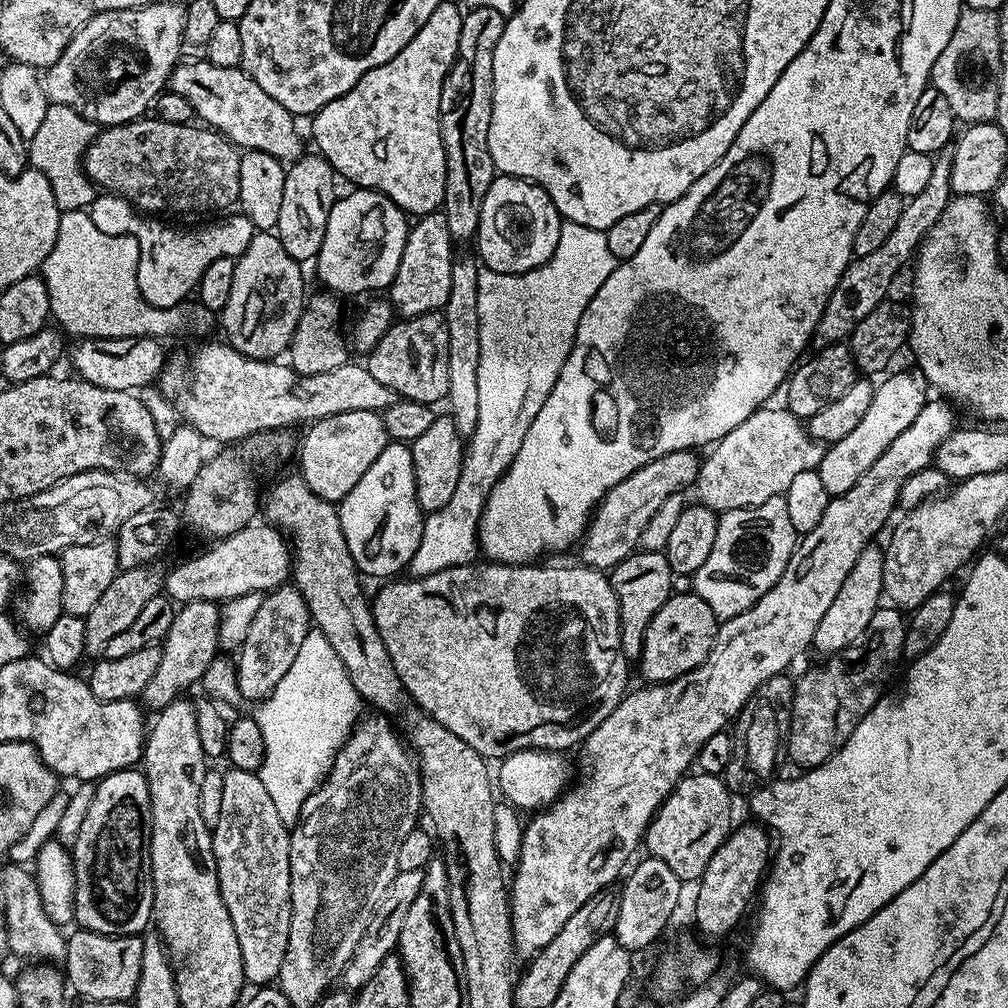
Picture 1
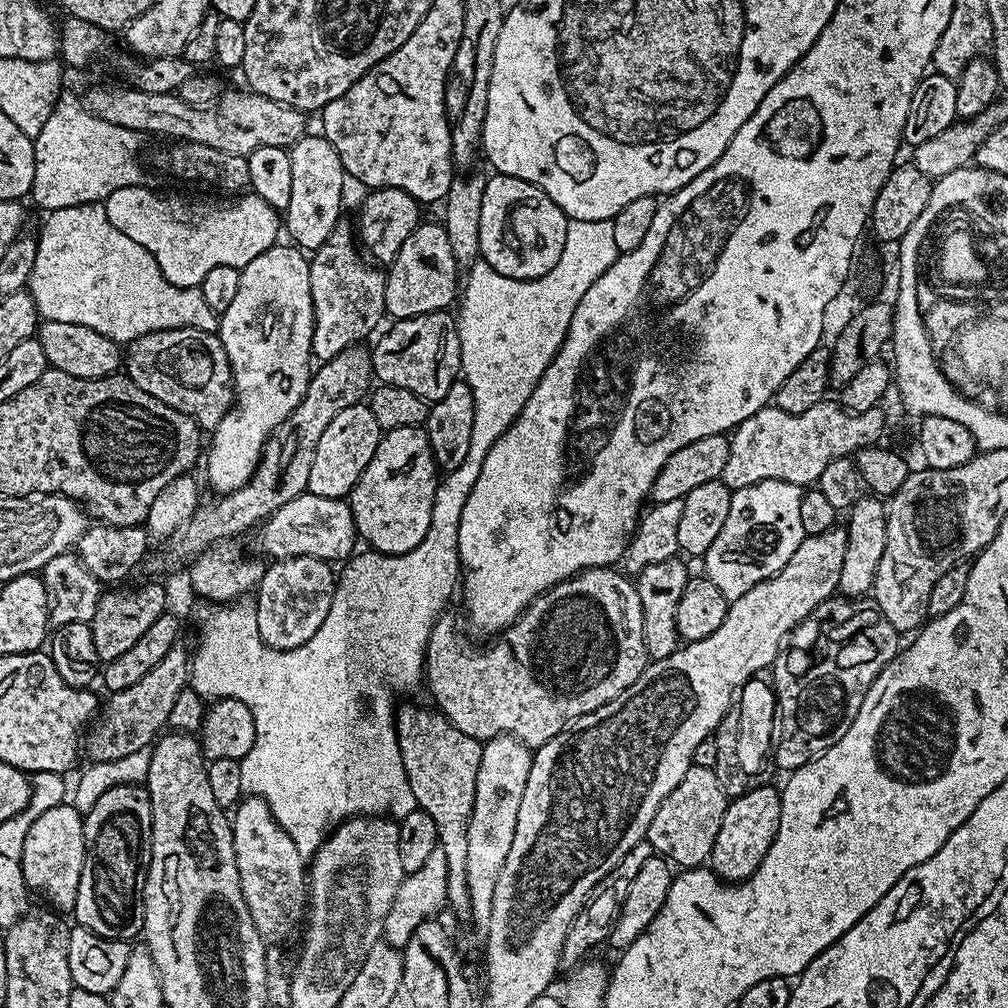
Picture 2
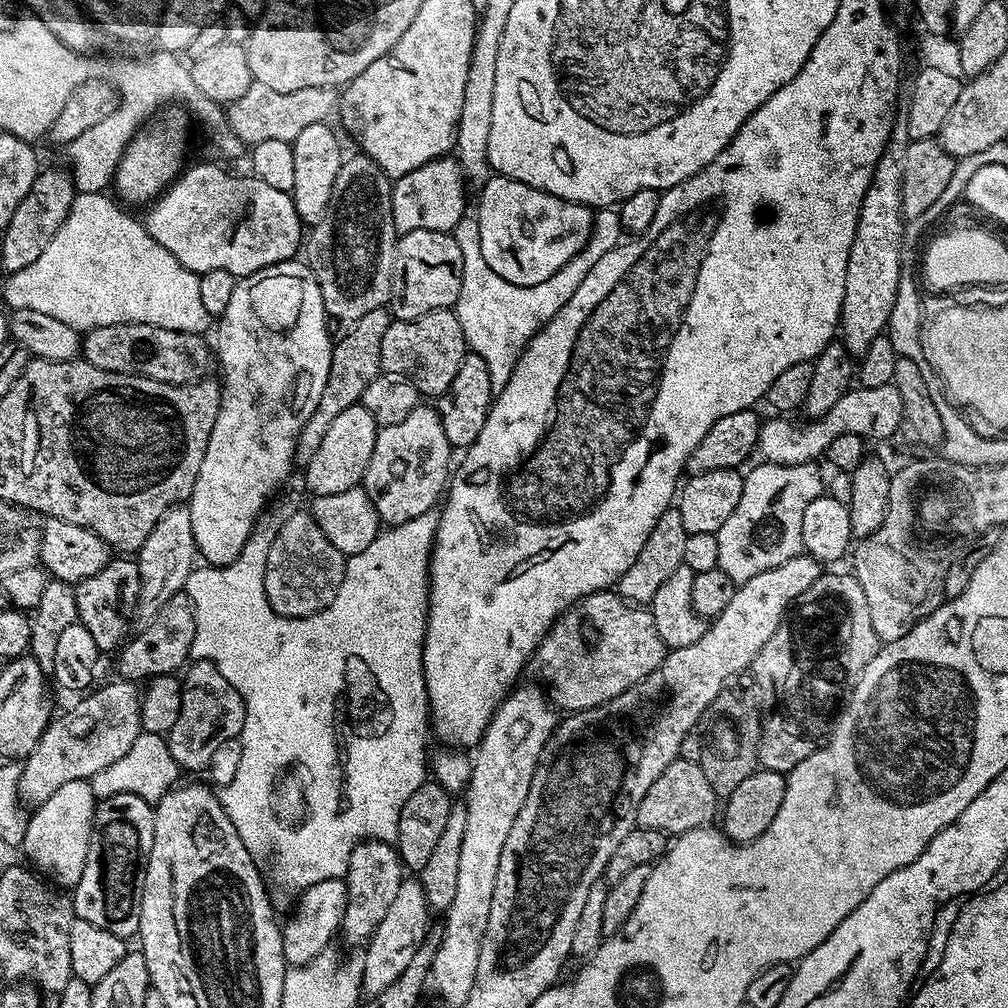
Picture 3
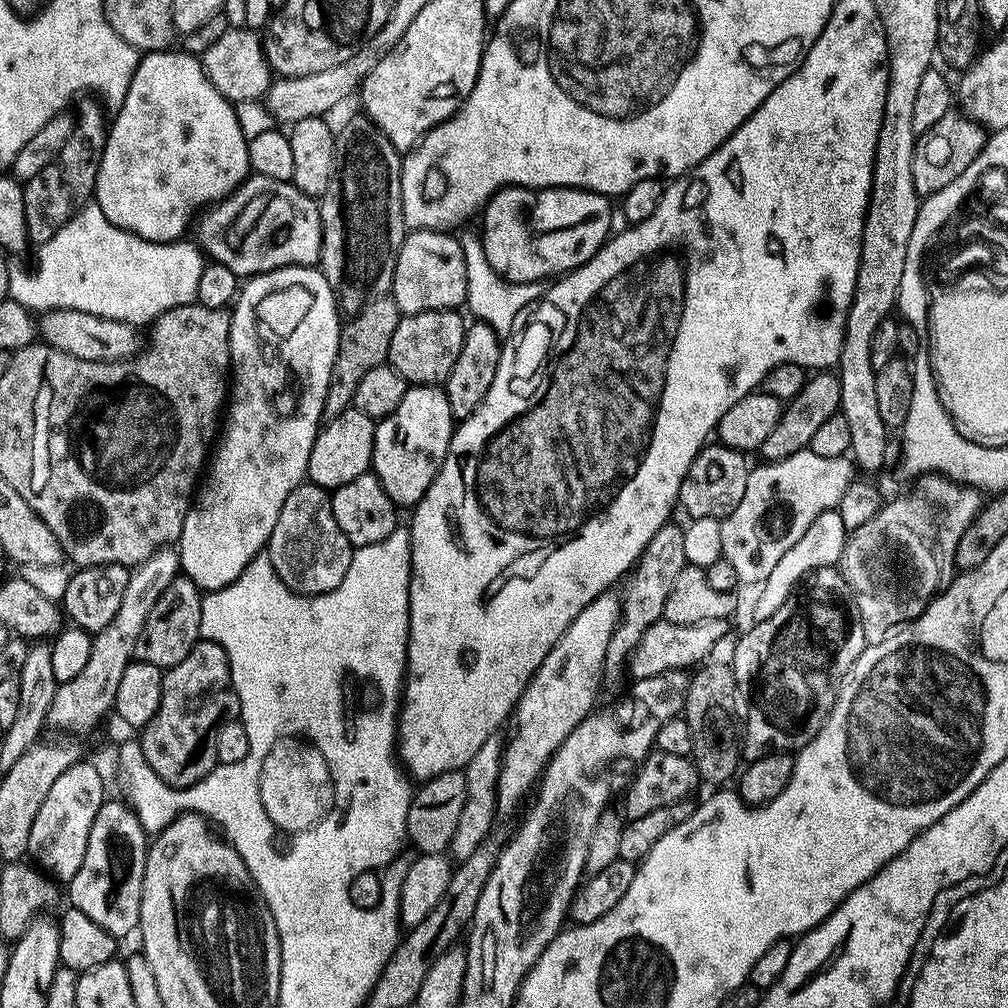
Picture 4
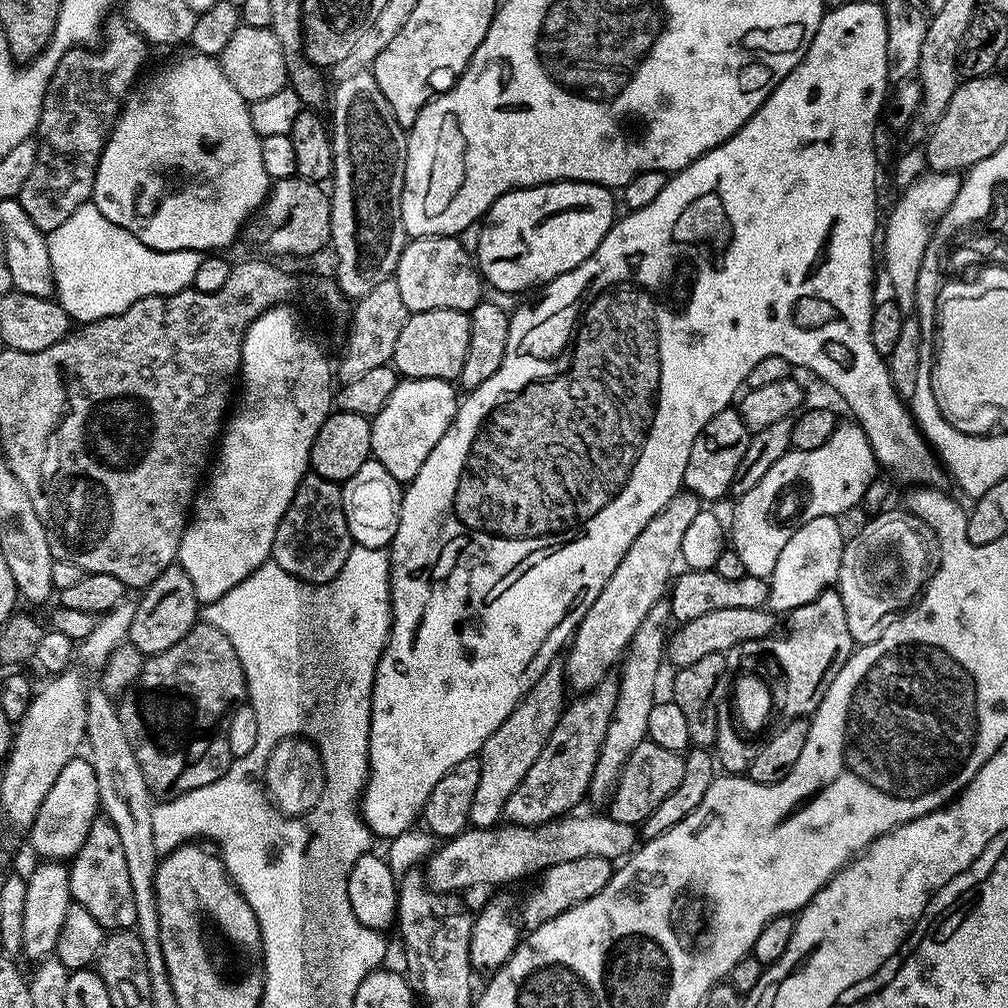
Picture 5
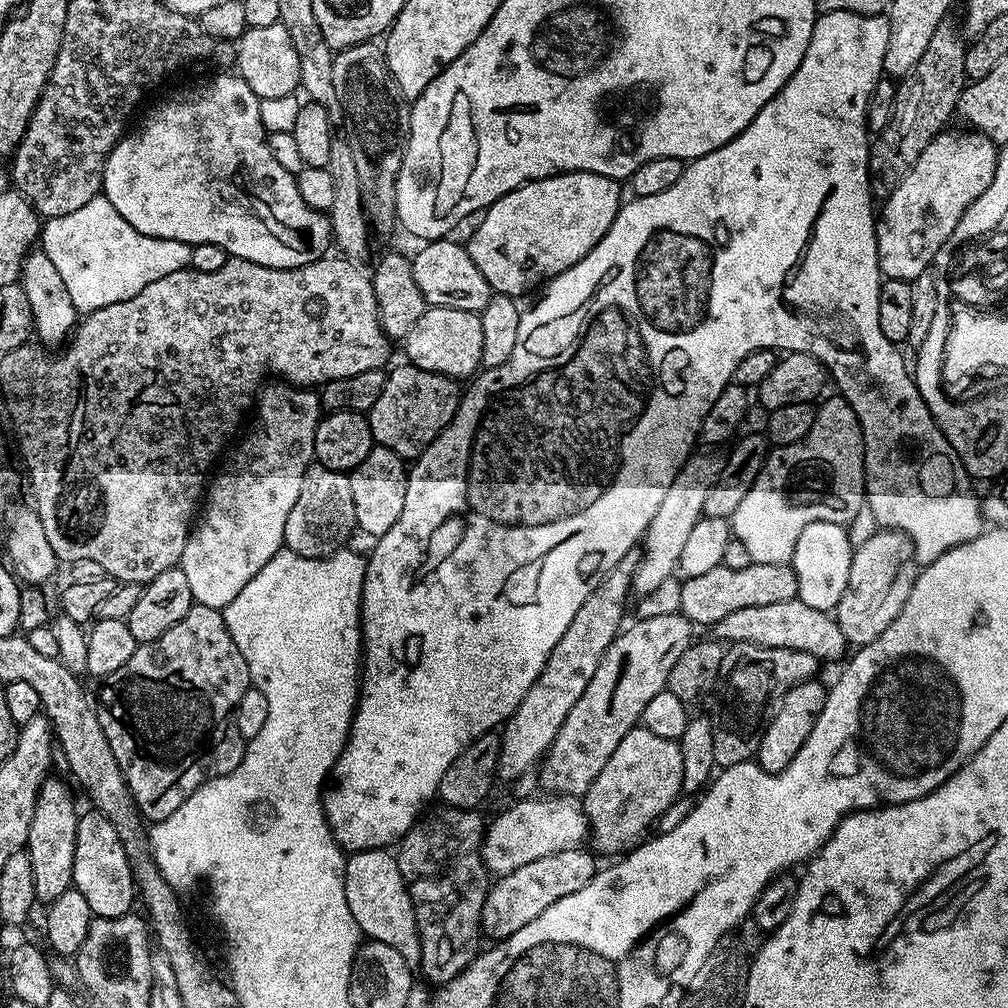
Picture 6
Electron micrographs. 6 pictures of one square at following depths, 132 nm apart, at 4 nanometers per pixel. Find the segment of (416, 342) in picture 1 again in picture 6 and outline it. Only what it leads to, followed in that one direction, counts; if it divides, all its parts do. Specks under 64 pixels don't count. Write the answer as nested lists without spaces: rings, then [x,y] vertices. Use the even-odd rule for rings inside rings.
[[[425,307],[422,318],[410,326],[404,335],[402,347],[407,363],[418,370],[433,372],[439,376],[447,376],[457,382],[463,376],[472,378],[481,371],[482,356],[482,322],[480,313],[470,310],[450,310],[449,308]]]

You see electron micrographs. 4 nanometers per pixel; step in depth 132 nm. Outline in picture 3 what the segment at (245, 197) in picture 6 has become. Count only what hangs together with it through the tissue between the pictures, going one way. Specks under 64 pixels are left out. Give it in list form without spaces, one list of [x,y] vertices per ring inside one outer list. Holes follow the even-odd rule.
[[[183,111],[181,112],[168,112],[165,116],[162,116],[163,114],[157,115],[151,123],[140,128],[126,146],[121,161],[118,162],[114,179],[114,189],[116,188],[117,192],[115,195],[125,205],[147,206],[151,204],[157,196],[163,194],[164,189],[180,175],[185,167],[184,150],[186,144],[181,128],[187,124],[189,117]]]

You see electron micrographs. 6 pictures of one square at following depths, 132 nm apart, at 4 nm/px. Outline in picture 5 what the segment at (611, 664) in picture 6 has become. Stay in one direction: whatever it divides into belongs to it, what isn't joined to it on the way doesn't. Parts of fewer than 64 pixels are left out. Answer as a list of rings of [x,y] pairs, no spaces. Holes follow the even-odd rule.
[[[609,674],[598,682],[588,692],[583,693],[576,701],[569,703],[564,713],[558,718],[558,726],[554,726],[554,734],[546,738],[546,746],[542,746],[542,754],[534,761],[534,766],[526,770],[526,778],[518,782],[518,790],[506,798],[503,819],[513,824],[521,824],[523,828],[536,828],[539,824],[548,824],[551,820],[558,820],[561,816],[571,813],[581,803],[585,803],[590,778],[594,774],[594,766],[598,762],[598,754],[602,750],[602,742],[606,742],[606,729],[610,727],[610,718],[614,714],[614,706],[618,702],[619,679]]]

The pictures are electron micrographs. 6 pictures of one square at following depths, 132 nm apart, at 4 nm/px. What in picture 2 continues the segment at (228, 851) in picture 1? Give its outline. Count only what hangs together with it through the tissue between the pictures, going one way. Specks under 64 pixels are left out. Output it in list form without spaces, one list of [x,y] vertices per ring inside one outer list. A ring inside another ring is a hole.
[[[245,795],[231,813],[230,823],[238,878],[242,882],[242,894],[246,898],[250,918],[254,918],[254,926],[265,945],[280,944],[296,927],[301,927],[306,916],[306,858],[298,854],[298,846],[290,842],[290,834],[278,826],[270,806],[266,806],[262,798]]]

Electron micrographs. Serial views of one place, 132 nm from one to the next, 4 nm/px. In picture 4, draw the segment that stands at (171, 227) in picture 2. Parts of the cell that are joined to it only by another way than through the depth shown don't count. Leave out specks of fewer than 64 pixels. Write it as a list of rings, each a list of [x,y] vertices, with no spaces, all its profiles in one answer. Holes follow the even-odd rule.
[[[249,175],[225,200],[211,205],[195,221],[194,232],[195,228],[195,243],[215,263],[230,266],[237,278],[251,278],[275,268],[303,268],[320,263],[319,203],[287,180]]]

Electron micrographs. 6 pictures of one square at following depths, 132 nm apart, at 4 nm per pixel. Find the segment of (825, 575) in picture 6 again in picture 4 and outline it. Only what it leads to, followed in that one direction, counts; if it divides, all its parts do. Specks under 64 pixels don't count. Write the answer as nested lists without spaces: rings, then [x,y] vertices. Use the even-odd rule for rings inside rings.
[[[839,510],[818,514],[818,518],[810,522],[810,530],[806,530],[806,534],[802,534],[802,538],[798,538],[798,542],[794,542],[794,546],[790,546],[786,554],[782,554],[781,560],[774,565],[774,570],[770,570],[770,578],[762,582],[762,587],[759,589],[761,592],[757,594],[756,601],[752,604],[751,619],[758,621],[770,618],[774,610],[778,610],[788,601],[789,596],[796,591],[805,576],[819,568],[839,565],[840,555],[845,542],[848,541],[849,531],[849,528],[842,526],[842,514]]]

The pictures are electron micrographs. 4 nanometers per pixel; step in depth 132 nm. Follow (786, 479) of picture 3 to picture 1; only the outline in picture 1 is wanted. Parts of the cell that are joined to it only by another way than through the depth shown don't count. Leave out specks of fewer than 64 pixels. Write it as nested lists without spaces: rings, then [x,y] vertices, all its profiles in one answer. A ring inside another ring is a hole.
[[[783,495],[762,502],[762,506],[750,506],[730,510],[720,516],[718,522],[718,538],[714,538],[714,550],[710,550],[710,558],[702,562],[694,577],[694,591],[703,598],[706,606],[714,610],[717,621],[723,622],[742,614],[742,610],[752,608],[762,594],[769,592],[778,582],[782,570],[786,570],[786,562],[790,562],[792,552],[798,543],[798,534],[794,530],[794,522],[790,522],[790,510],[786,508]]]

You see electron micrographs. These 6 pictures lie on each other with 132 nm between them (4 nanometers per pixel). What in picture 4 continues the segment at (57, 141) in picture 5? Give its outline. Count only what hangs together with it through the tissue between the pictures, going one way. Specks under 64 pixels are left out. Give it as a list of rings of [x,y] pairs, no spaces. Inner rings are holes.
[[[92,98],[81,99],[75,105],[74,130],[70,130],[66,146],[58,150],[58,158],[24,184],[26,230],[33,245],[50,242],[50,238],[54,238],[54,234],[58,234],[58,230],[62,230],[62,226],[70,222],[73,214],[93,199],[110,124],[106,119],[105,109],[95,99],[88,99]]]

